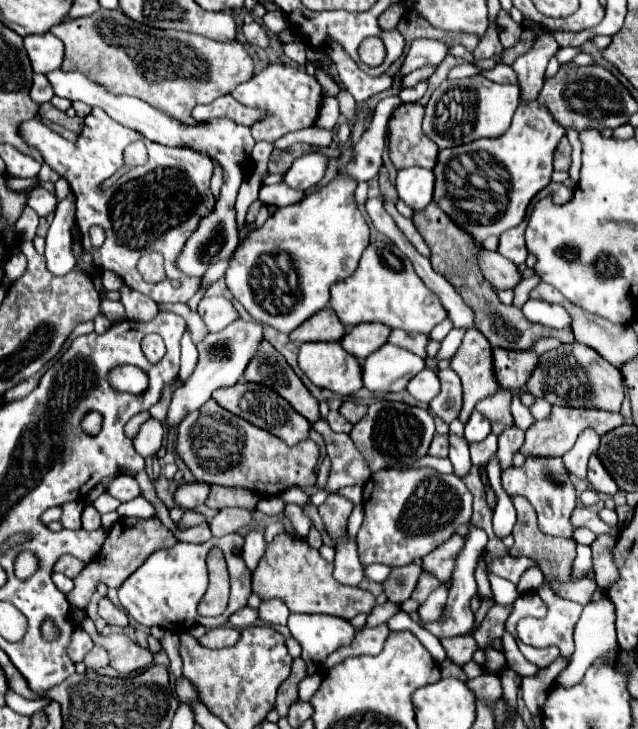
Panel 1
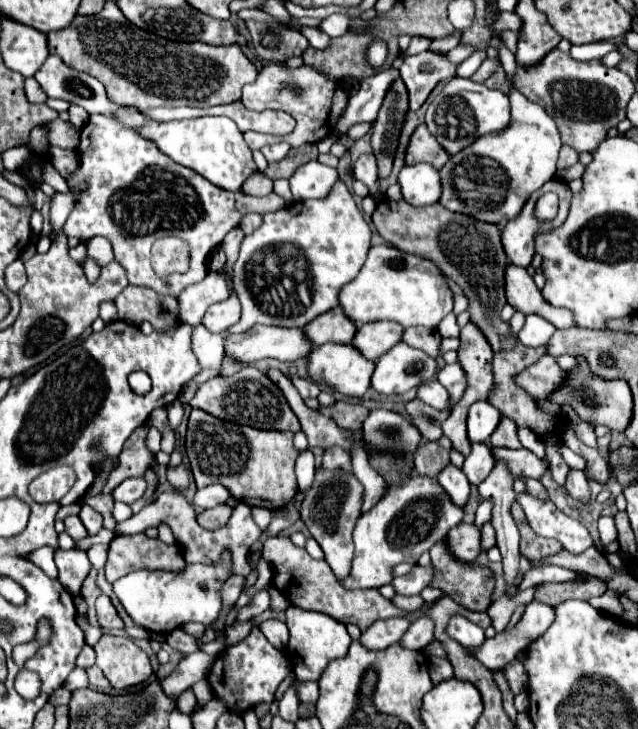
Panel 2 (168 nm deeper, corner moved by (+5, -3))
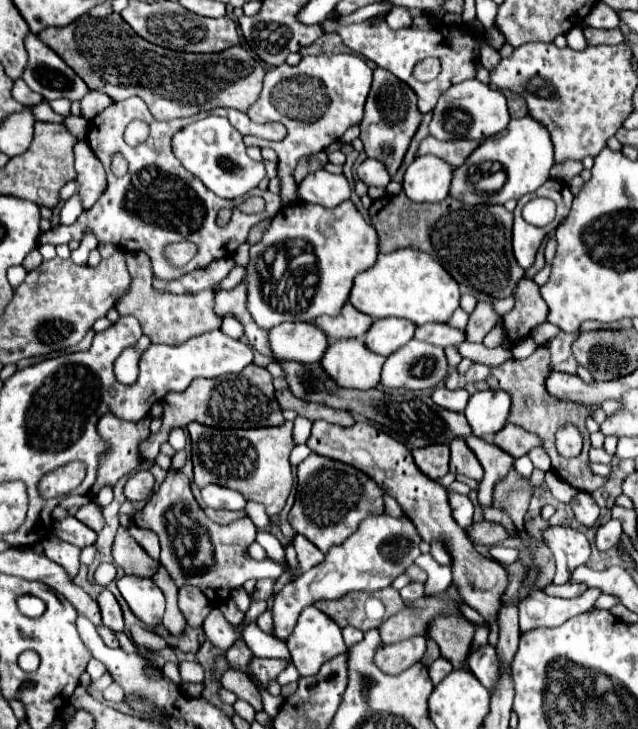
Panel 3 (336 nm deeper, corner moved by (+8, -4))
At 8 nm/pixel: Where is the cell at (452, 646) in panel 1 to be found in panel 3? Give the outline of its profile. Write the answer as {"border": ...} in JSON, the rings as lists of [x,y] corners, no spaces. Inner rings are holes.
{"border":[[[587,588],[579,598],[553,598],[541,590],[533,590],[519,604],[519,630],[521,634],[535,628],[553,628],[561,626],[571,616],[587,612],[593,608],[595,600],[601,596],[599,588]]]}

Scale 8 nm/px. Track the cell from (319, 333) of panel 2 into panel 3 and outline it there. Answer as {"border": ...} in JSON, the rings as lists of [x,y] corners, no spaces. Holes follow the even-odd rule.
{"border":[[[347,302],[337,316],[319,316],[313,324],[319,330],[325,332],[329,342],[335,342],[335,340],[341,340],[341,338],[359,338],[359,340],[363,340],[371,322],[373,320],[369,316],[357,312]]]}

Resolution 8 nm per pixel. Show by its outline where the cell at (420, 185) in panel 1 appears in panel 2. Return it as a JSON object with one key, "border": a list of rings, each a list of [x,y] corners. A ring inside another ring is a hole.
{"border":[[[414,163],[406,165],[400,175],[398,183],[402,187],[402,195],[410,205],[432,205],[438,203],[442,195],[440,175],[430,163]]]}

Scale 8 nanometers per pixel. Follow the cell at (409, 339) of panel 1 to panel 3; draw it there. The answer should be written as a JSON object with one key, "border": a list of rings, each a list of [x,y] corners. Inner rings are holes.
{"border":[[[423,324],[415,328],[415,340],[433,344],[433,346],[457,346],[465,340],[465,334],[461,330],[449,328],[447,324]]]}

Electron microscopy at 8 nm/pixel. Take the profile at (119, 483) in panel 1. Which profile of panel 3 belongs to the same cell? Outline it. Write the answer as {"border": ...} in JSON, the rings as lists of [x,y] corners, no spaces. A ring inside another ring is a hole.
{"border":[[[139,470],[139,472],[135,472],[129,480],[127,480],[127,484],[125,484],[125,488],[123,488],[123,492],[125,492],[125,498],[129,500],[129,502],[139,502],[139,500],[145,500],[149,494],[151,494],[151,490],[153,490],[153,476],[151,476],[151,472],[149,470]]]}

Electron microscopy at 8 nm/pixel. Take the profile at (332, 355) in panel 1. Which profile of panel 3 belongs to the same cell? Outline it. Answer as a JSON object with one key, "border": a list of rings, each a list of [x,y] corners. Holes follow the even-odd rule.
{"border":[[[337,340],[321,358],[327,376],[341,388],[371,390],[379,384],[385,358],[369,352],[361,340]]]}

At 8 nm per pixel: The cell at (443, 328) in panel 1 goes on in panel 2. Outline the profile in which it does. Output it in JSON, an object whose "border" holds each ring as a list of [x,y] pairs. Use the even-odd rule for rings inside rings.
{"border":[[[448,313],[440,325],[438,325],[438,331],[442,337],[458,337],[460,335],[460,327],[456,323],[456,315],[454,313]]]}

